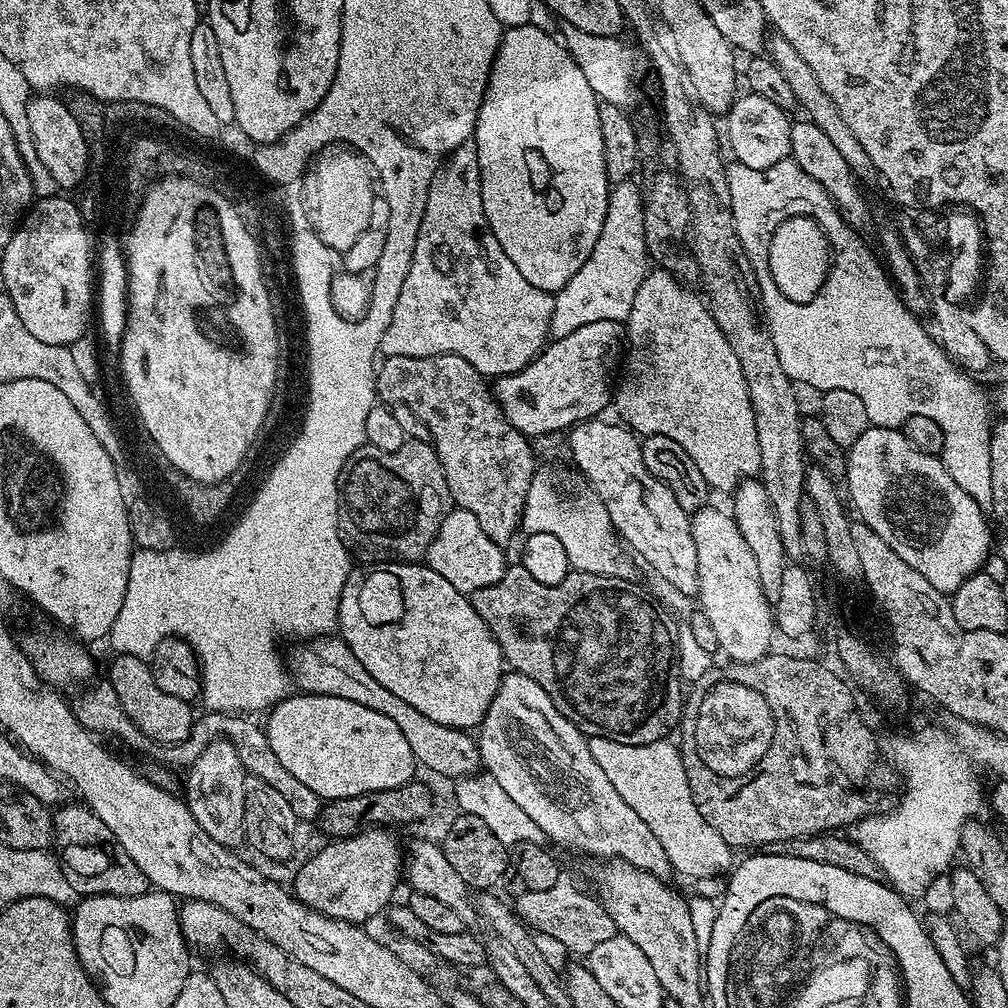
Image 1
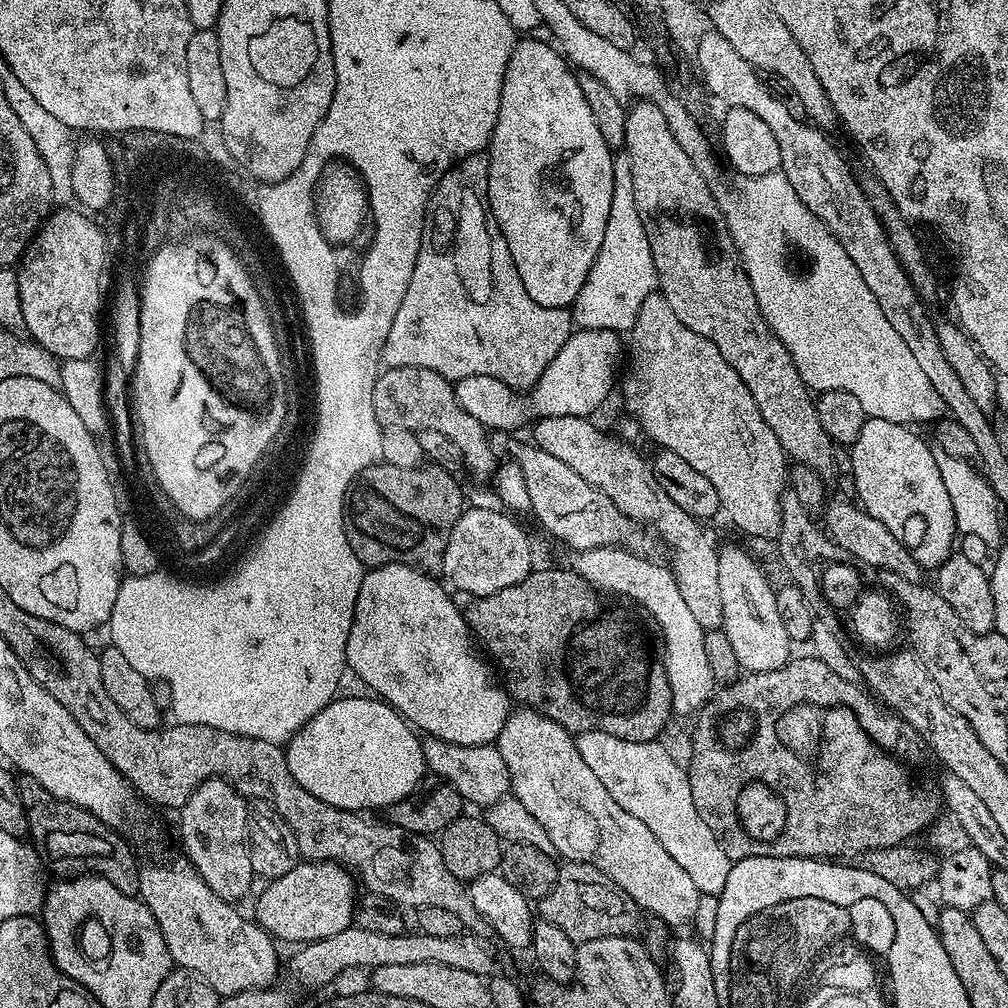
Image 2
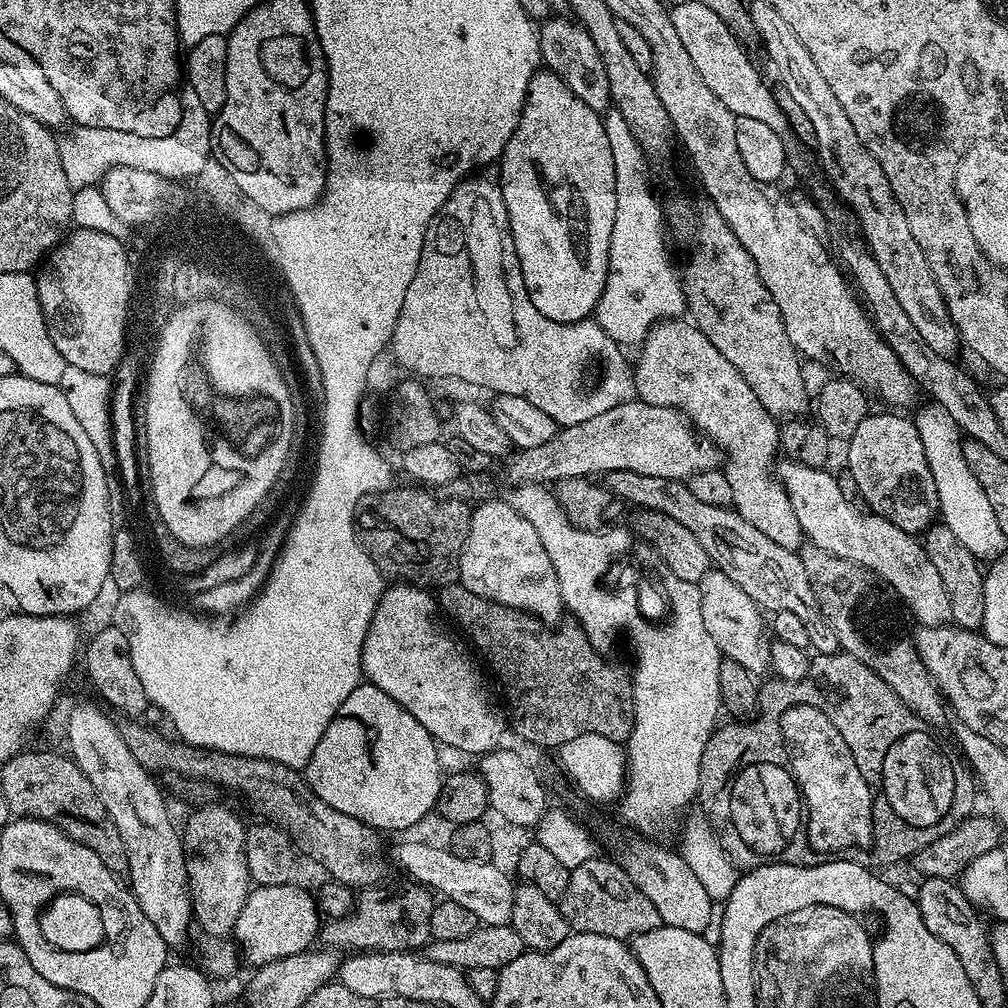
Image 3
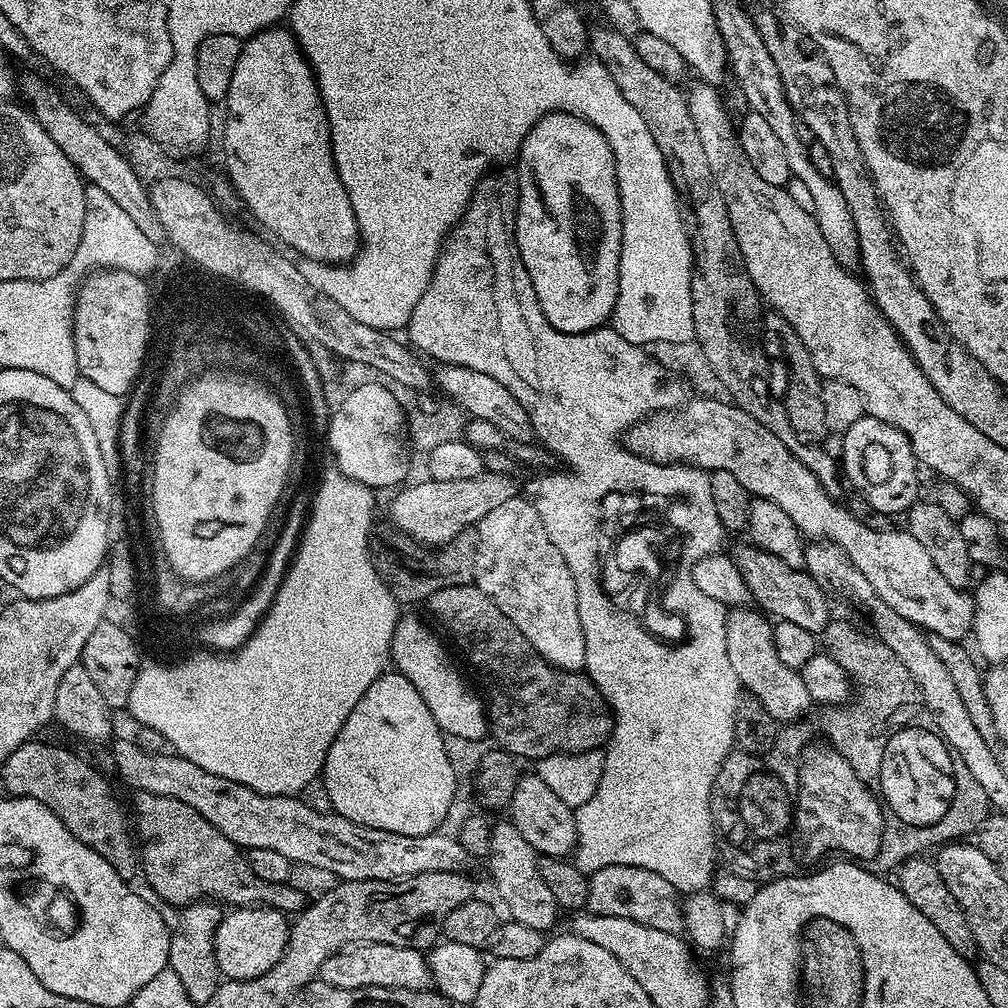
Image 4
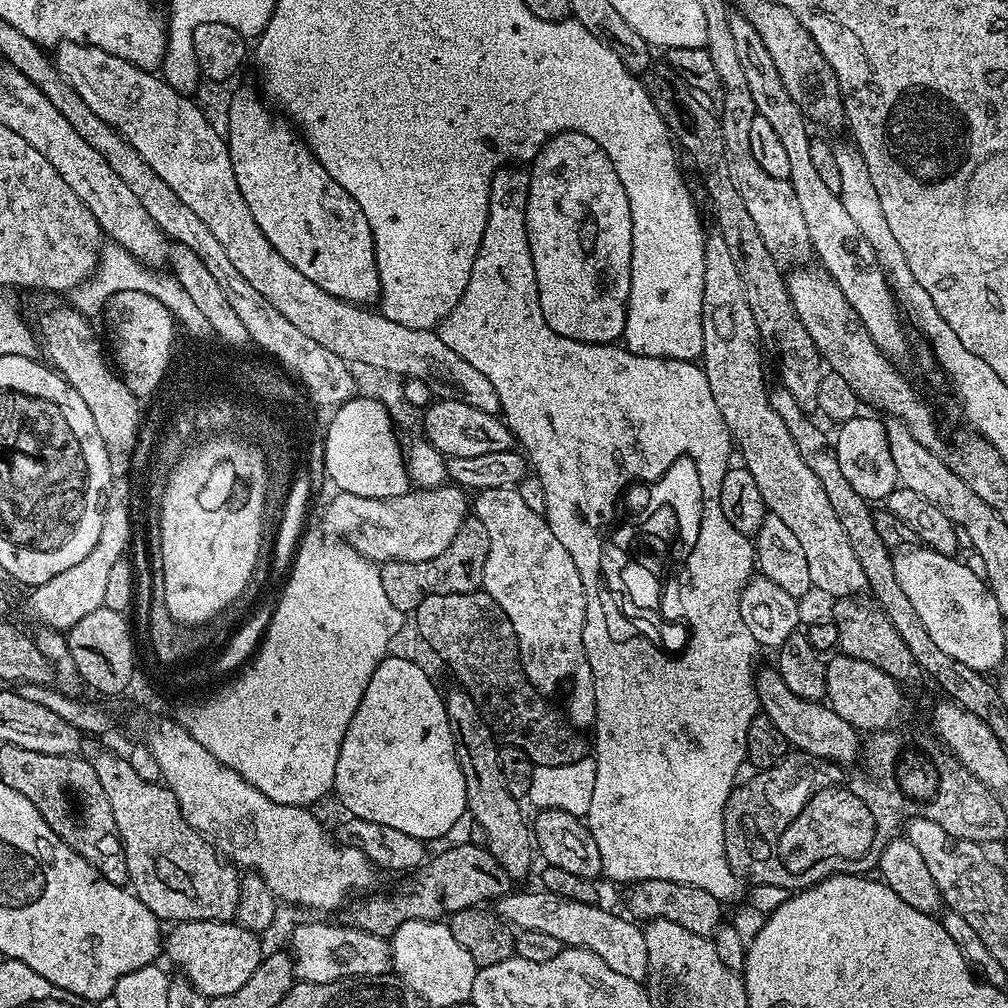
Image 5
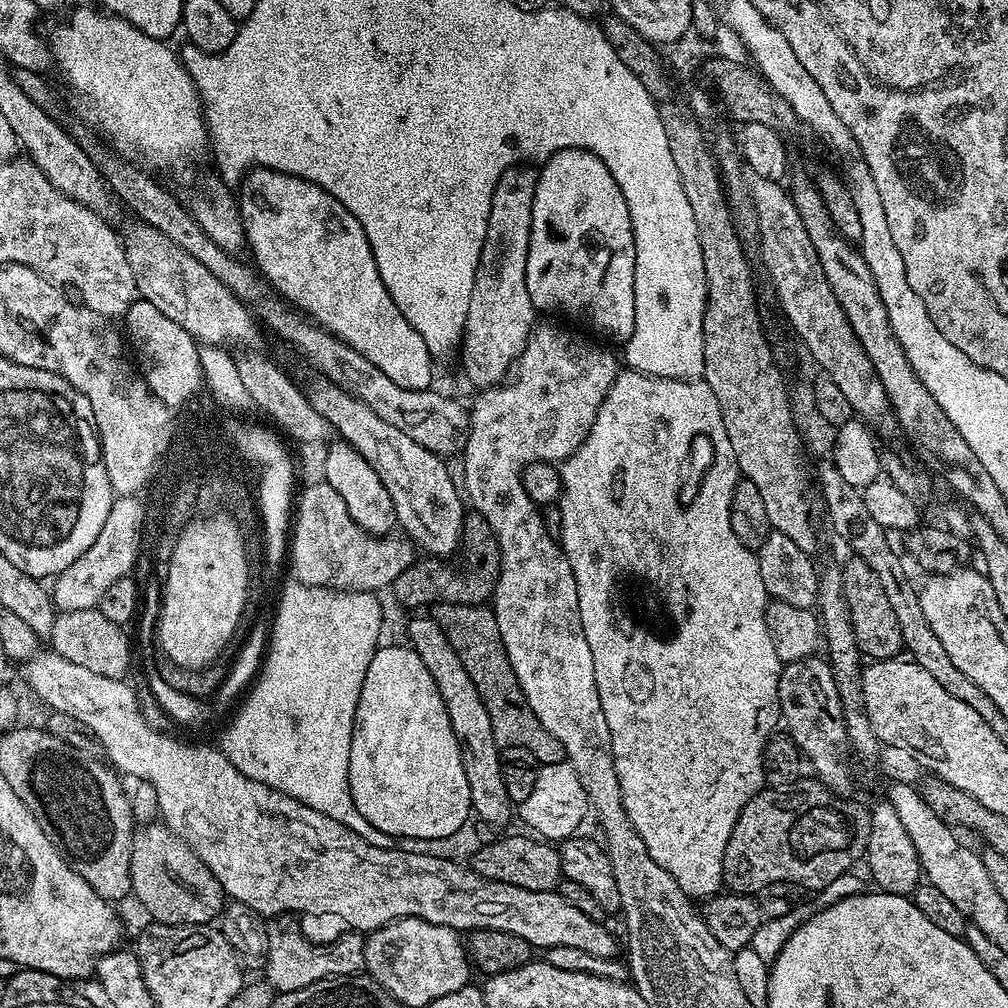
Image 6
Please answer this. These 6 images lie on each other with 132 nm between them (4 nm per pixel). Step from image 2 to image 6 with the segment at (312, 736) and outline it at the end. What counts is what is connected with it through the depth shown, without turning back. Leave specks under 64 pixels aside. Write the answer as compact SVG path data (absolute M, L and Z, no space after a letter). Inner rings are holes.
M410 646L384 647L377 647L358 698L350 742L348 793L354 798L354 806L358 806L358 814L382 834L404 840L444 840L464 823L467 825L473 815L470 782L466 782L466 770L462 770L458 738L454 738L446 702L442 702L426 662L421 657L416 660L418 653Z

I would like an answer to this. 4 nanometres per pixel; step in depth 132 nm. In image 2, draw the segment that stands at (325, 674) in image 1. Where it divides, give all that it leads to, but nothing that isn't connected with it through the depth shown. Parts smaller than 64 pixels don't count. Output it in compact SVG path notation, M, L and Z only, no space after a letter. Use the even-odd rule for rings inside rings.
M425 735L424 767L432 772L443 783L450 785L458 792L464 802L469 805L484 804L491 806L511 793L512 779L510 770L506 770L506 761L502 758L499 748L495 744L483 744L482 746L458 746L454 742L439 740L436 736Z

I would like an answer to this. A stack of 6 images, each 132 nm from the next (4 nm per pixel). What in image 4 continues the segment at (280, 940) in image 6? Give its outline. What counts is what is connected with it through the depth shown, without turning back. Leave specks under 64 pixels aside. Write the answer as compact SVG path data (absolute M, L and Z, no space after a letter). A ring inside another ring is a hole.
M385 944L353 945L336 952L320 967L319 979L339 989L388 988L426 992L432 984L432 974L428 971L428 958L423 951Z

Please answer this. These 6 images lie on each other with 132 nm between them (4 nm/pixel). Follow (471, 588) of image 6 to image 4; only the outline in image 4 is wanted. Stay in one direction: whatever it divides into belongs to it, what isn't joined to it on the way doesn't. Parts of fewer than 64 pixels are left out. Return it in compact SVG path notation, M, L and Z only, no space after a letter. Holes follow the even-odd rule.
M475 527L467 528L466 530L462 530L462 534L458 534L453 538L449 544L441 544L435 550L431 547L425 546L423 544L416 543L415 540L409 538L409 536L404 535L402 532L398 532L395 530L389 531L389 536L385 538L384 541L381 542L380 545L375 545L374 548L374 563L376 565L376 571L380 573L380 577L384 580L384 583L388 585L388 589L390 590L390 594L398 601L401 605L407 606L407 604L416 604L419 602L426 602L430 598L430 594L434 594L434 590L446 590L446 586L462 586L463 584L471 584L476 579L476 555L478 554L478 538L476 537L476 529Z

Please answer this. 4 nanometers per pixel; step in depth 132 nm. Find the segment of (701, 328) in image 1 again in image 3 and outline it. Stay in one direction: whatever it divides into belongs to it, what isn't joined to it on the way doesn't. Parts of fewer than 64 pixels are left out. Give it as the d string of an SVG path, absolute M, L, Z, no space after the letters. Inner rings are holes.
M684 318L661 320L655 324L648 331L639 352L640 357L634 360L636 396L650 406L677 408L683 416L688 417L693 428L716 445L726 464L728 460L726 473L733 488L731 507L779 546L792 552L799 551L804 535L794 515L794 506L790 506L790 498L780 485L779 475L774 471L780 452L780 424L777 417L770 415L762 402L758 402L758 394L746 386L746 378L742 378L742 374L738 374L738 370L734 370L734 366L730 366L730 362L726 362L718 350L714 350L710 338L706 338L702 330Z

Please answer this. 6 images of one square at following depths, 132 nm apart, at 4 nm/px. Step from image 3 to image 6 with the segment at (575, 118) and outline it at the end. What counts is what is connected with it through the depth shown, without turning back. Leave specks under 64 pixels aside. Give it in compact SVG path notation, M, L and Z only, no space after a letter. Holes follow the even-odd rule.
M582 148L555 152L539 169L534 190L530 246L526 258L526 290L532 288L532 305L568 312L569 325L579 326L596 338L605 336L617 346L623 346L630 334L634 334L634 262L630 210L606 162Z

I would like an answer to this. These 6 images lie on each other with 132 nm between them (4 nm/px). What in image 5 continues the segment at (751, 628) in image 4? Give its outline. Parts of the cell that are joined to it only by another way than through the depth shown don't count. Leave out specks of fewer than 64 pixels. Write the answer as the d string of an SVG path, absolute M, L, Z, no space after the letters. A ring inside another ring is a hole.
M761 667L756 674L756 690L759 700L759 707L763 715L774 722L774 726L780 731L789 742L789 745L804 745L804 748L811 749L813 754L818 754L820 760L830 760L841 766L852 766L856 760L856 755L861 755L862 744L857 729L846 722L846 718L838 718L838 714L827 703L798 698L782 682L779 671L775 667Z

